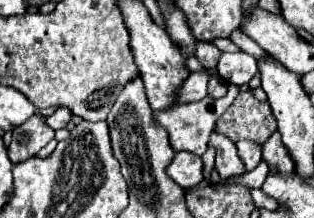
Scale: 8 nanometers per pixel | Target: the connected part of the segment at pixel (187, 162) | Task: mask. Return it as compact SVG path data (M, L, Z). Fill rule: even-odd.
M177 152L173 162L167 166L167 176L181 188L193 188L203 180L203 162L195 154Z

